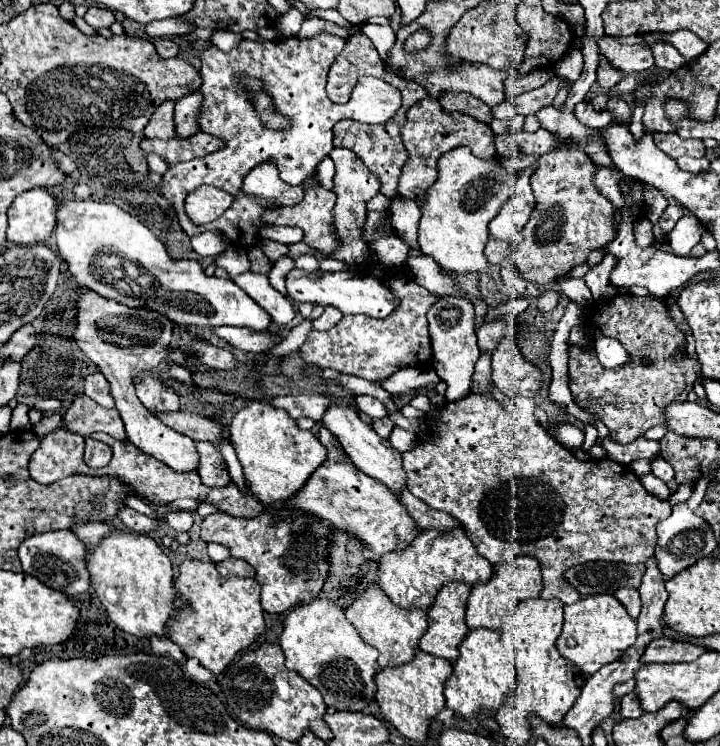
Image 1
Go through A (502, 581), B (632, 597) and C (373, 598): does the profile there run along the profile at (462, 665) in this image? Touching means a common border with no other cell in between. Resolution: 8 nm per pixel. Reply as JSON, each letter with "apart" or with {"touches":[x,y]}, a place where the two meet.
{"A":{"touches":[486,628]},"B":"apart","C":"apart"}

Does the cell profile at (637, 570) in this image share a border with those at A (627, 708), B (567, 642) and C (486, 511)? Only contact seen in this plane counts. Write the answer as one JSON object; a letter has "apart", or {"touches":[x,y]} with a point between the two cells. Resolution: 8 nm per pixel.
{"A":"apart","B":{"touches":[597,593]},"C":{"touches":[595,560]}}

